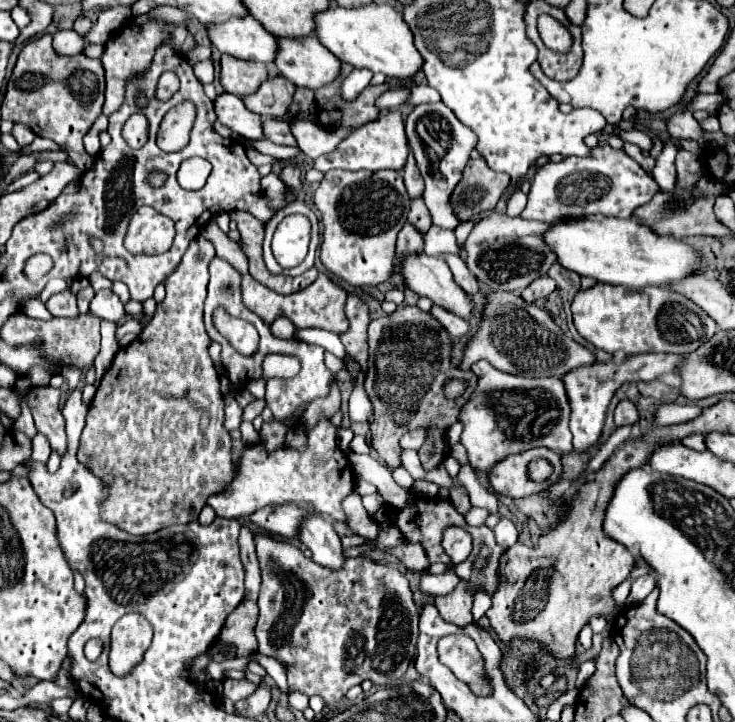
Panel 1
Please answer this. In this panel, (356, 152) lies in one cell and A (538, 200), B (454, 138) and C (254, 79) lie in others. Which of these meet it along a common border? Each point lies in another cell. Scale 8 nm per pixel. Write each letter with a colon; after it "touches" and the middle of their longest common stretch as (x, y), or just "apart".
A: apart
B: touches (406, 136)
C: apart

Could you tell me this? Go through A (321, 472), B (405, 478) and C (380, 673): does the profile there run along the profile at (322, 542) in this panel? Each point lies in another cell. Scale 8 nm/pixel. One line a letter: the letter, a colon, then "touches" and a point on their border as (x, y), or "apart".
A: touches (321, 513)
B: apart
C: touches (326, 566)

